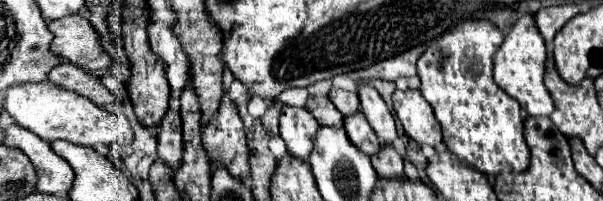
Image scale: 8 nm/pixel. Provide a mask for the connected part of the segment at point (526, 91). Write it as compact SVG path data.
M532 16L520 18L494 54L494 82L508 96L518 100L520 108L532 118L550 116L554 112L554 100L544 86L546 60L548 60L548 50L544 46L544 40L540 40L540 34L536 32L536 24Z

